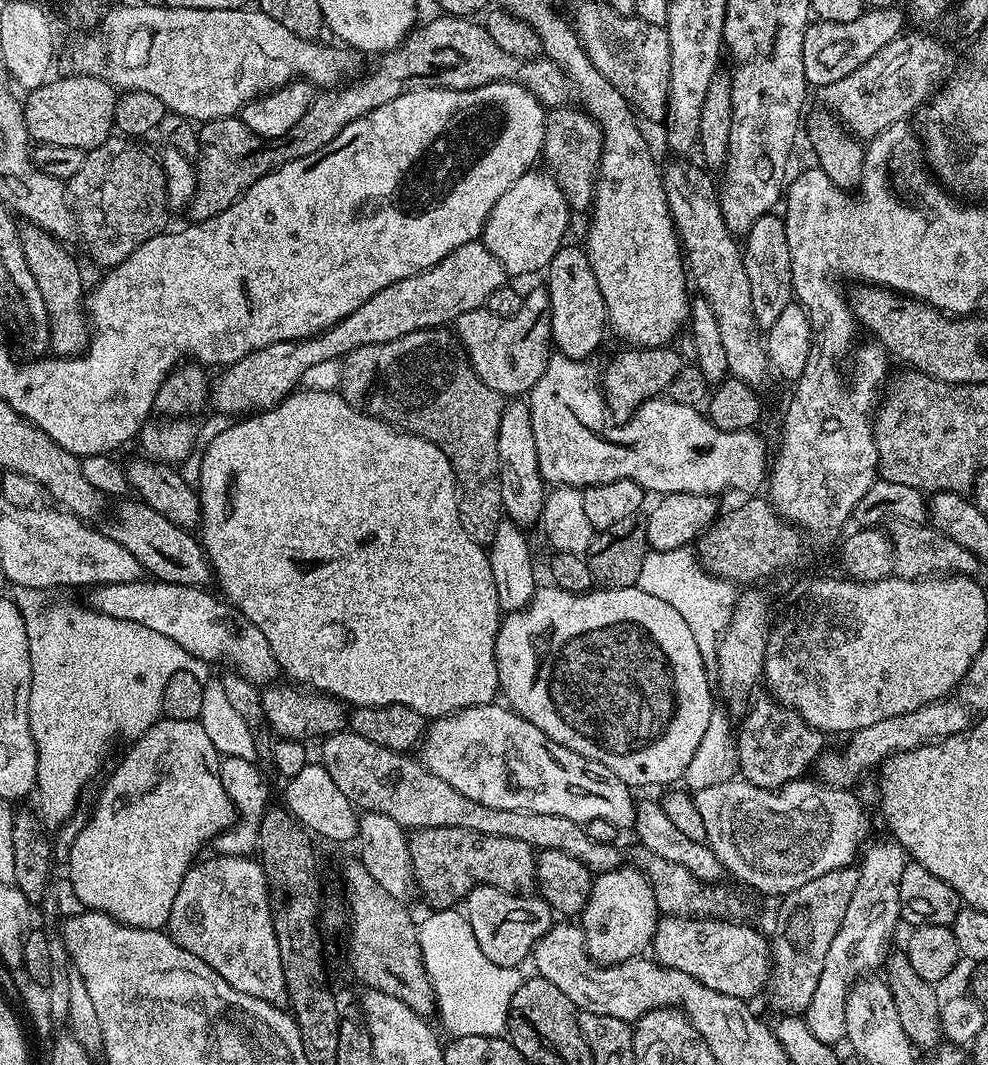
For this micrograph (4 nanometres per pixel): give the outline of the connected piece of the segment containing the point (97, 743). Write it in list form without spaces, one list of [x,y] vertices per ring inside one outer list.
[[[16,588],[14,599],[16,605],[20,607],[22,618],[26,622],[26,634],[30,642],[30,670],[32,671],[32,685],[30,686],[30,706],[28,707],[28,717],[30,718],[30,730],[34,738],[34,746],[36,747],[36,787],[35,791],[40,792],[40,808],[39,815],[42,817],[45,825],[49,829],[56,830],[63,826],[72,816],[77,815],[78,808],[76,803],[80,800],[80,795],[84,792],[84,787],[91,782],[96,776],[96,771],[100,768],[100,763],[108,756],[108,747],[115,742],[119,736],[125,736],[128,742],[135,741],[137,738],[149,732],[152,725],[162,716],[162,693],[166,690],[166,682],[170,682],[170,678],[174,674],[178,674],[178,670],[190,670],[195,676],[203,677],[206,671],[206,665],[203,660],[198,660],[190,655],[186,650],[182,650],[182,646],[178,646],[178,642],[170,642],[170,638],[166,638],[162,634],[154,634],[154,630],[150,630],[141,624],[119,620],[113,616],[107,616],[101,612],[93,610],[91,607],[83,608],[80,604],[47,604],[44,601],[45,593],[38,588]]]

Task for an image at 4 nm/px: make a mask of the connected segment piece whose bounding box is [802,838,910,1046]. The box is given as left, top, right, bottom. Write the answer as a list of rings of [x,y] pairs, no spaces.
[[[886,838],[866,852],[863,853],[864,864],[859,865],[858,887],[850,898],[850,906],[846,906],[846,914],[842,918],[842,926],[838,926],[838,934],[834,934],[834,942],[830,942],[826,966],[822,970],[822,978],[818,978],[814,998],[810,998],[810,1006],[802,1014],[810,1030],[814,1030],[818,1042],[833,1046],[839,1045],[839,1040],[843,1041],[846,1037],[848,989],[863,973],[860,972],[863,968],[876,968],[879,964],[881,967],[885,963],[890,952],[888,939],[895,934],[896,923],[899,925],[902,920],[900,883],[902,870],[910,863],[908,853],[893,838]]]

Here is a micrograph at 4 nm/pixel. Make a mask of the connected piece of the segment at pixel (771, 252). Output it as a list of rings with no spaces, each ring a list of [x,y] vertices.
[[[776,214],[758,218],[754,226],[746,234],[743,241],[744,265],[746,278],[750,278],[750,298],[754,301],[754,316],[761,329],[767,330],[778,322],[778,314],[793,303],[794,293],[791,278],[791,254],[786,238],[786,226],[783,219]]]

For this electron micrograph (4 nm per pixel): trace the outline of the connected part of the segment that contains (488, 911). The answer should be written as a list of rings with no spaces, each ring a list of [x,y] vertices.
[[[485,884],[478,885],[473,892],[468,893],[462,908],[470,922],[470,930],[474,930],[474,938],[478,938],[478,946],[482,946],[482,954],[486,954],[490,962],[507,968],[523,965],[523,960],[533,955],[536,943],[551,930],[554,923],[552,908],[539,895],[510,896]]]

